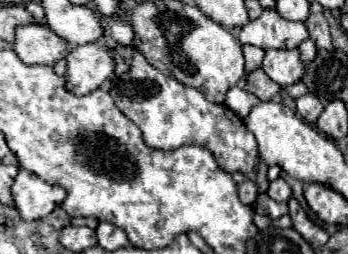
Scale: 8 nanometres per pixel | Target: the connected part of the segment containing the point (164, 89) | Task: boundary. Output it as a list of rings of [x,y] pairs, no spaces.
[[[132,52],[130,70],[124,72],[110,90],[114,104],[126,114],[144,136],[144,142],[150,148],[158,150],[176,150],[186,144],[196,144],[210,150],[218,166],[228,172],[248,174],[254,170],[258,160],[258,148],[254,136],[246,130],[242,120],[222,104],[208,102],[200,90],[184,86],[176,78],[164,76],[154,66],[146,62],[140,52]]]

